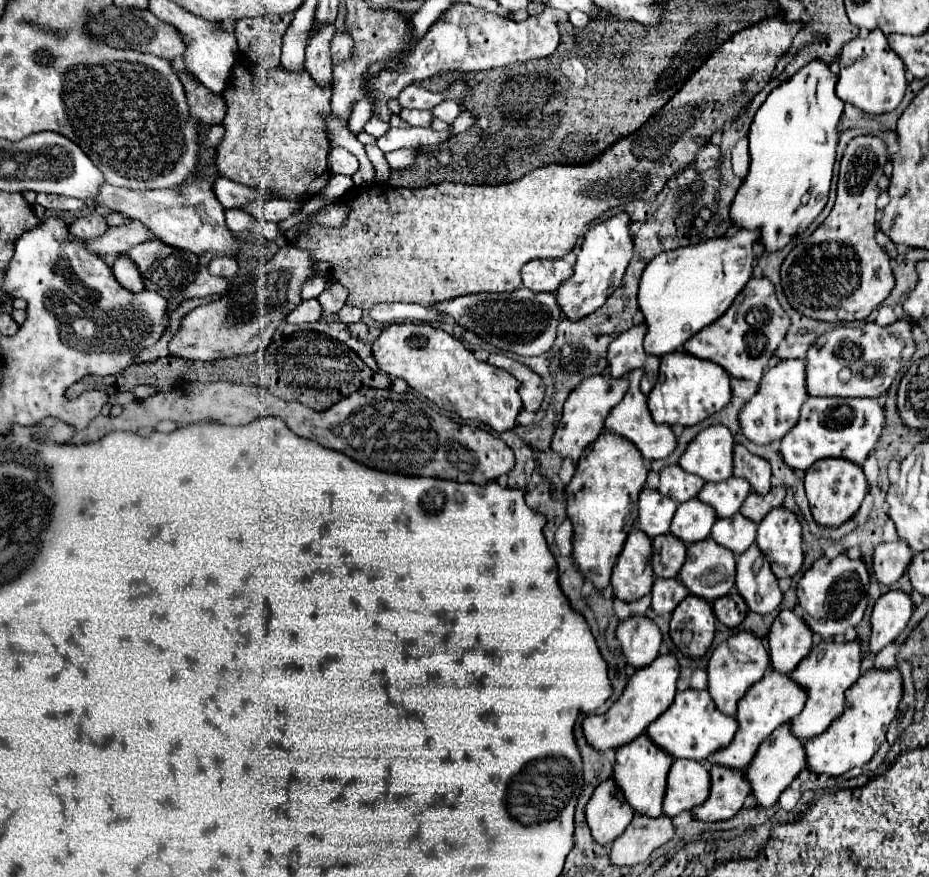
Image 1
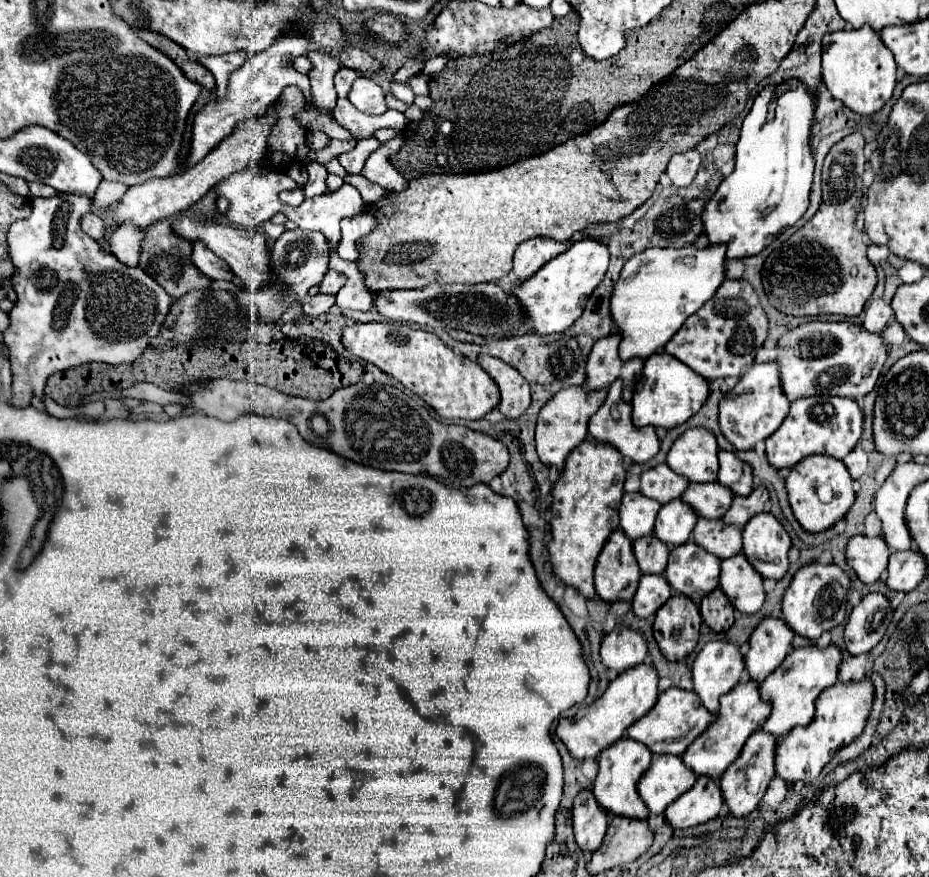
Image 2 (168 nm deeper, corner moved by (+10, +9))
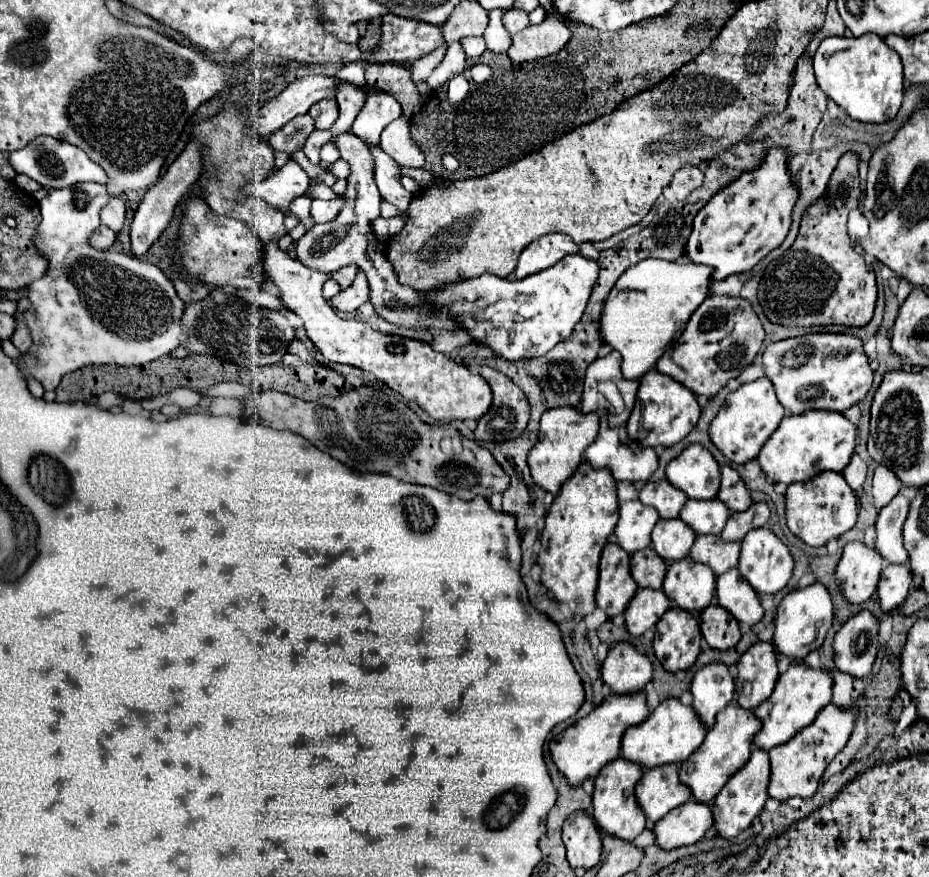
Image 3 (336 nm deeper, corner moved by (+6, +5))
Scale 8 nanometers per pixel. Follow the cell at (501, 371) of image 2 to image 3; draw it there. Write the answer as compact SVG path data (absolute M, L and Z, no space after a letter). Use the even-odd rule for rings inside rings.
M480 365L478 373L490 383L494 401L488 413L478 421L478 427L474 429L476 439L504 441L520 437L530 419L530 405L524 397L524 391L518 389L518 385L510 377L488 365ZM496 419L504 419L504 423L492 425Z

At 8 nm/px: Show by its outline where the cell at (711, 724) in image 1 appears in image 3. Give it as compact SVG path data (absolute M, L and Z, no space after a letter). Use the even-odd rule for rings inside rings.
M664 699L650 717L628 729L622 737L622 755L628 761L638 761L644 769L652 769L666 763L680 763L688 759L704 741L706 729L700 717L696 717L696 711L690 705L684 705L680 699Z

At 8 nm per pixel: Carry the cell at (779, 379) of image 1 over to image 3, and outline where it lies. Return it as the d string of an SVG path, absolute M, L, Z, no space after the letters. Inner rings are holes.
M760 377L752 383L740 385L734 393L730 393L716 415L716 419L710 423L710 439L714 445L736 465L744 465L746 461L754 459L762 445L770 439L770 435L778 429L780 421L784 419L784 407L780 405L772 383L768 377Z

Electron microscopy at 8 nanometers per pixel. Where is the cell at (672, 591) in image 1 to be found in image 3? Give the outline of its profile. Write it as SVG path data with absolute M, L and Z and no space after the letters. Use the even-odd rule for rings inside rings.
M638 589L624 613L630 635L634 637L644 635L650 627L658 623L658 619L668 609L670 609L670 601L668 597L664 597L662 589Z

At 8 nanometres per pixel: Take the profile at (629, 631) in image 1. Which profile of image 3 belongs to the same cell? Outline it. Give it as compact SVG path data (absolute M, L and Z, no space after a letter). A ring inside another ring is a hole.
M616 643L610 647L600 673L614 693L636 693L652 679L652 663L646 655L638 653L634 645Z

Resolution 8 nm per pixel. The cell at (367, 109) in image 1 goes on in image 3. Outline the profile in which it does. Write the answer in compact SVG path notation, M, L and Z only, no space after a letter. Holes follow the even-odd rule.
M354 61L354 63L342 65L340 71L336 73L336 77L346 81L346 83L352 83L356 87L364 87L366 85L366 81L364 81L364 61Z

